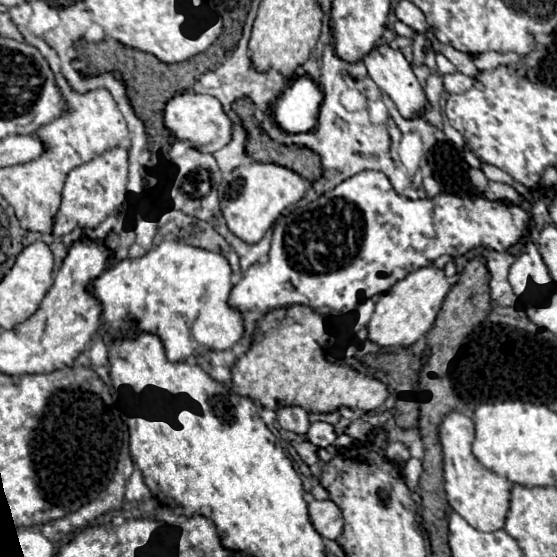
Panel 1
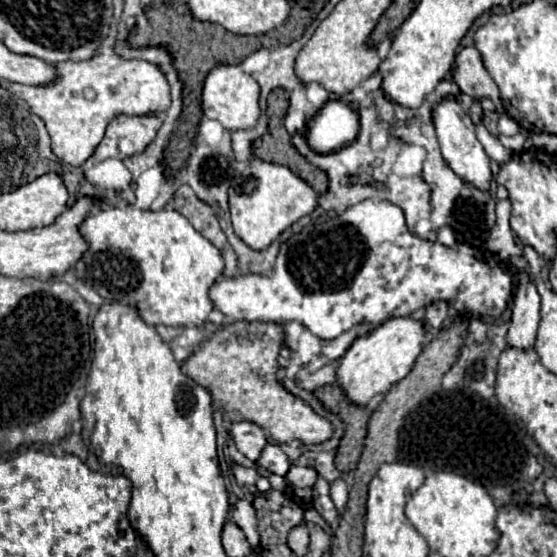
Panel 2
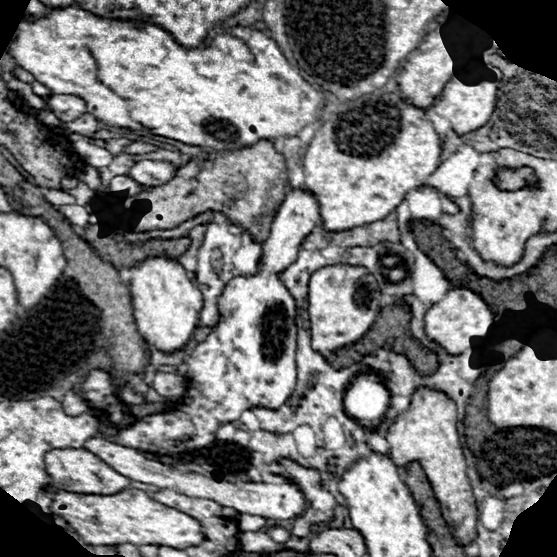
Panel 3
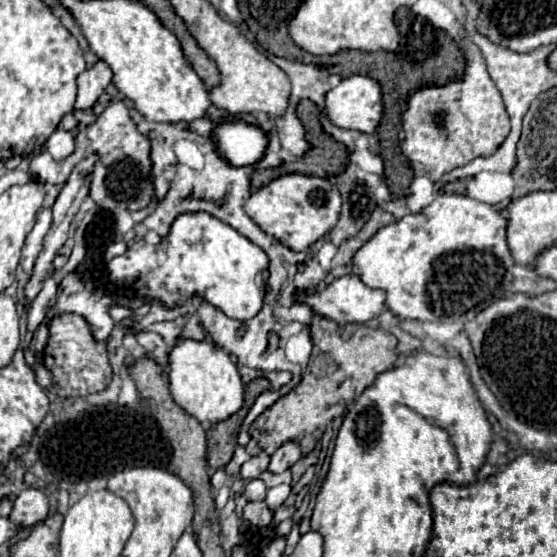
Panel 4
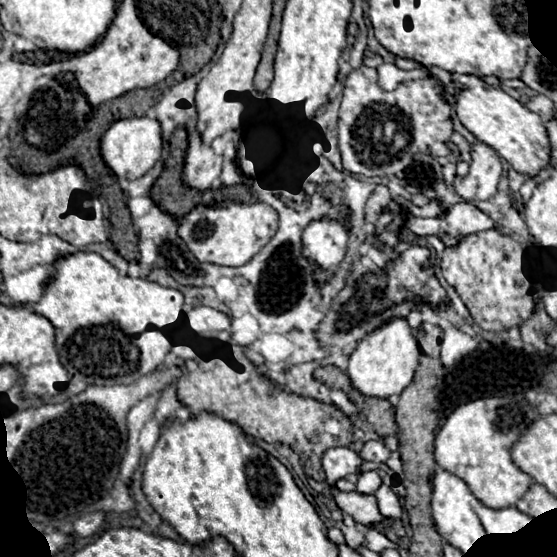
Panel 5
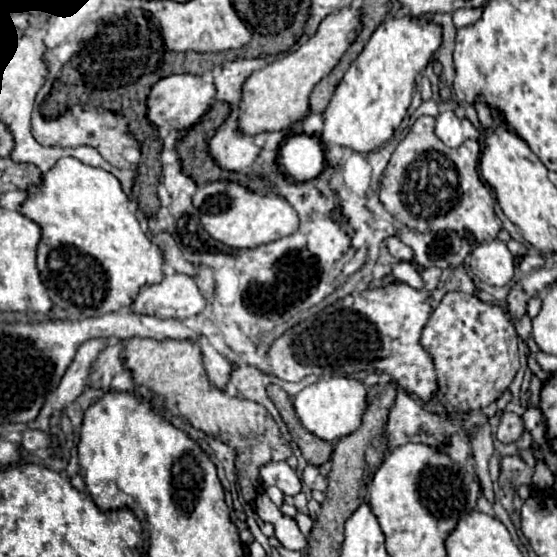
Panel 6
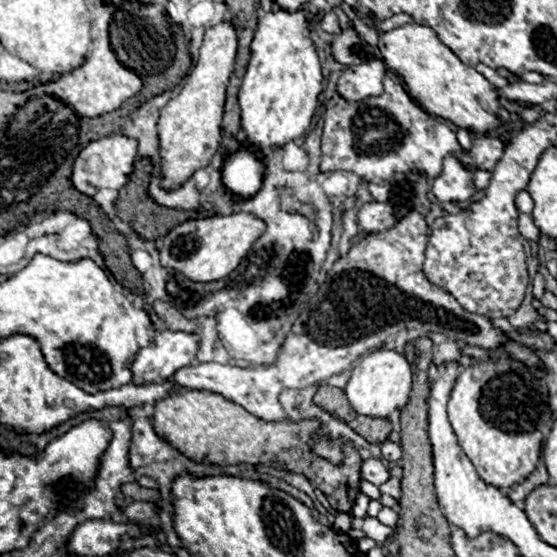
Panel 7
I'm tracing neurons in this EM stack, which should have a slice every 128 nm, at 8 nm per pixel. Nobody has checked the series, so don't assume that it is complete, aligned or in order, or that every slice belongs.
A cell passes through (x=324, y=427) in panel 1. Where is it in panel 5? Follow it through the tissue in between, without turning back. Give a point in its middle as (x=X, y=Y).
(x=373, y=451)

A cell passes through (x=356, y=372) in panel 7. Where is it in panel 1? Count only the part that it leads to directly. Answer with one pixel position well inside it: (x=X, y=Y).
(x=405, y=313)

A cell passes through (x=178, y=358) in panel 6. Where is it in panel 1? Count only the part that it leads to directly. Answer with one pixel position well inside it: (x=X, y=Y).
(x=288, y=368)

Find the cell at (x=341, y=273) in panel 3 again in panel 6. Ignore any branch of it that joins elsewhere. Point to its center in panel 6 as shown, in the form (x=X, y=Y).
(x=230, y=213)

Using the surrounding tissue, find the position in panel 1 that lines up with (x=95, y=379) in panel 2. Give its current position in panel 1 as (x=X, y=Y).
(x=140, y=442)

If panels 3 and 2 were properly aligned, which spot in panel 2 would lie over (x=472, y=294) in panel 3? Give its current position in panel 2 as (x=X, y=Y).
(x=191, y=100)

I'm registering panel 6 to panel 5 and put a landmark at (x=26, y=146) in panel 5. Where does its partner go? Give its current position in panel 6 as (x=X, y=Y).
(x=94, y=65)

